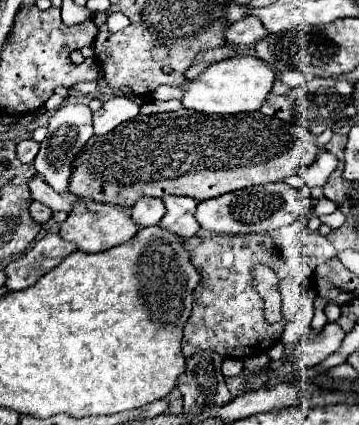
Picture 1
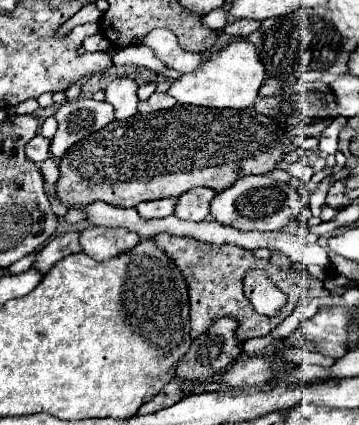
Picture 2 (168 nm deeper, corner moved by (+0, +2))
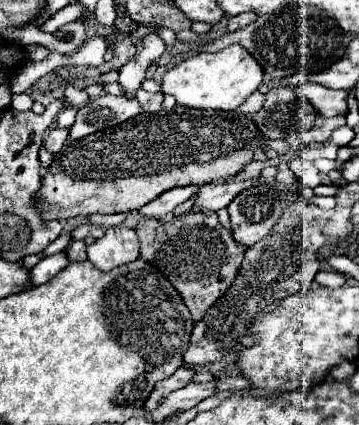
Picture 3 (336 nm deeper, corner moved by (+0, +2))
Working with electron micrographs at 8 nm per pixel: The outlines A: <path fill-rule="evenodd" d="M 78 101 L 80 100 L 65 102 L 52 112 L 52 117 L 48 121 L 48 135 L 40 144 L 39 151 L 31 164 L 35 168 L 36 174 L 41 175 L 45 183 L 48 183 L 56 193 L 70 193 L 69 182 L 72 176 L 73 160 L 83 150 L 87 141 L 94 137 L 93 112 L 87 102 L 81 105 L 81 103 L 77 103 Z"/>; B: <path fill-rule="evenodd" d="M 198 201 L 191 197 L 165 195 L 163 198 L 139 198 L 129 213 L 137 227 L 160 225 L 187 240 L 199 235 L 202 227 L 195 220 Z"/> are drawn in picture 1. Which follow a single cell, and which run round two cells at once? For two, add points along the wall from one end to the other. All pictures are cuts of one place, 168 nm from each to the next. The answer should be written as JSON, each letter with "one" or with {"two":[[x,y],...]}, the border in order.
{"A":"one","B":{"two":[[162,198],[165,212],[158,224]]}}

